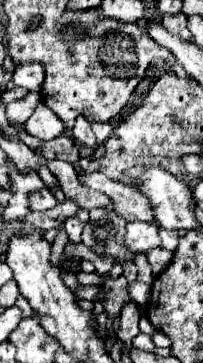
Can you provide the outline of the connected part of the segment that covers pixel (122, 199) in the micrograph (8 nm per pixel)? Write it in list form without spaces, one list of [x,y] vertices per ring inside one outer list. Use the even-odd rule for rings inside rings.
[[[102,172],[84,174],[84,176],[78,176],[78,180],[84,186],[110,196],[116,206],[116,214],[120,218],[124,218],[126,222],[130,222],[130,220],[152,222],[152,210],[148,210],[148,198],[144,198],[144,194],[140,194],[138,190],[132,190],[132,186],[114,182],[114,180],[106,178]]]

